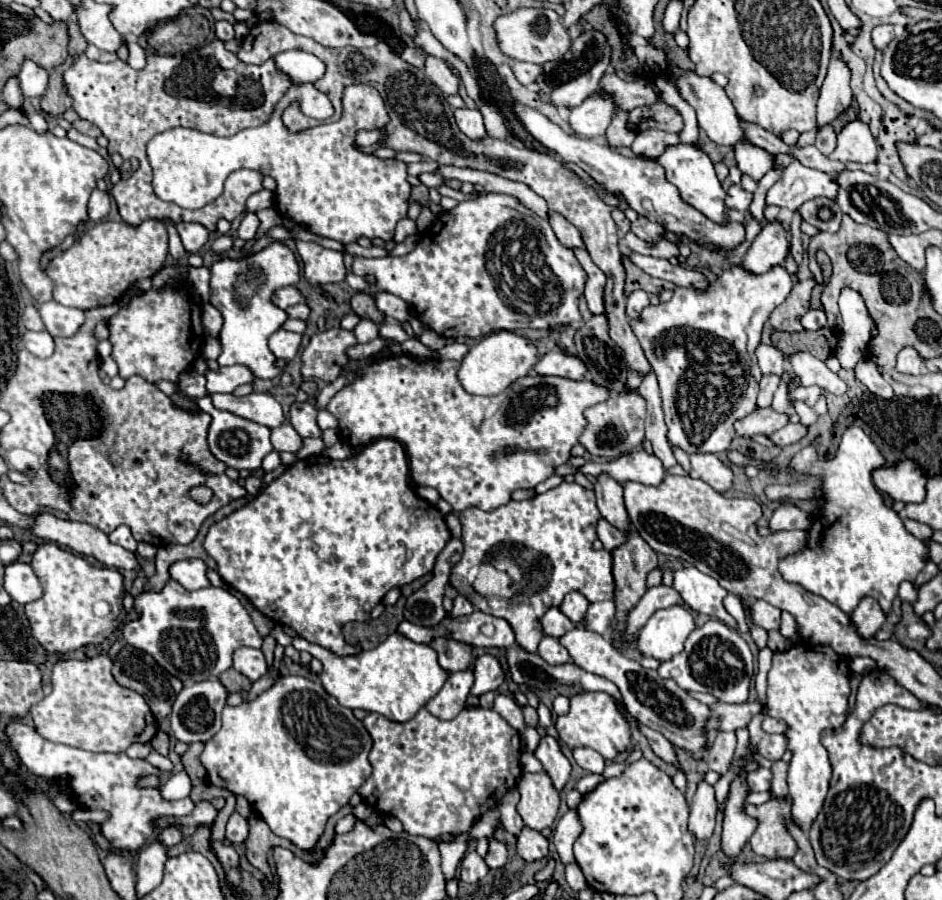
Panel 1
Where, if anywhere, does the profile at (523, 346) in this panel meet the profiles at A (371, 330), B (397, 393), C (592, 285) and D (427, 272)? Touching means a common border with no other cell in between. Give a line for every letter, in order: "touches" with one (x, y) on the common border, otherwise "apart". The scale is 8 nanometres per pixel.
A: apart
B: touches (483, 395)
C: apart
D: touches (494, 331)

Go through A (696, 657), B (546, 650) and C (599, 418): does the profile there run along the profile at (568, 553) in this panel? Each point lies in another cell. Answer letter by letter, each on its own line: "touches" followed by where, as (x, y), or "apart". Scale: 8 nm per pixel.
A: apart
B: touches (539, 643)
C: apart

